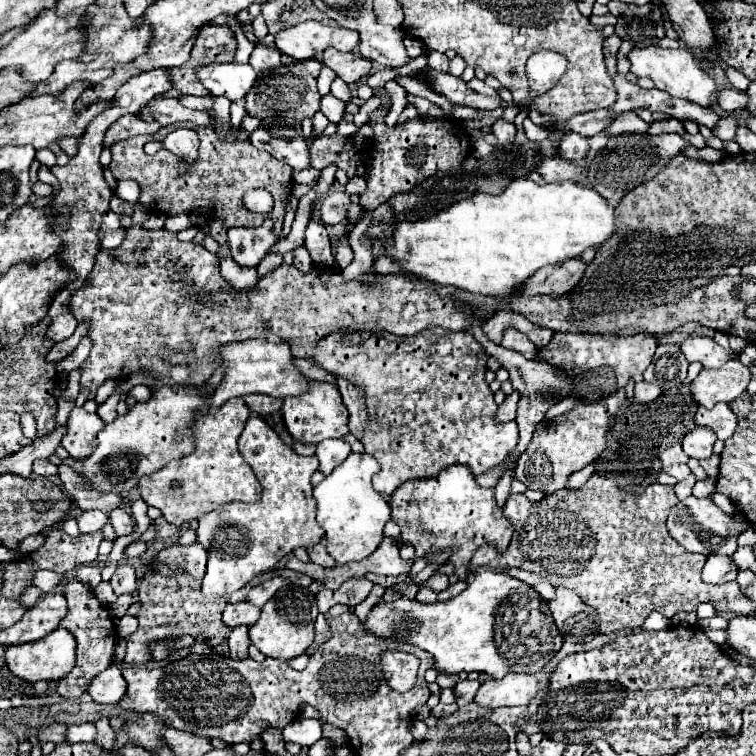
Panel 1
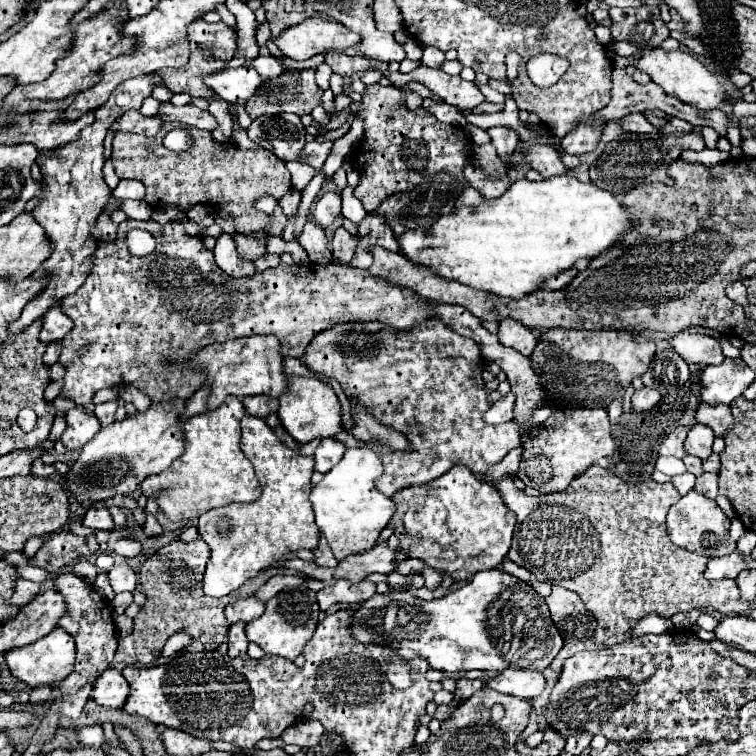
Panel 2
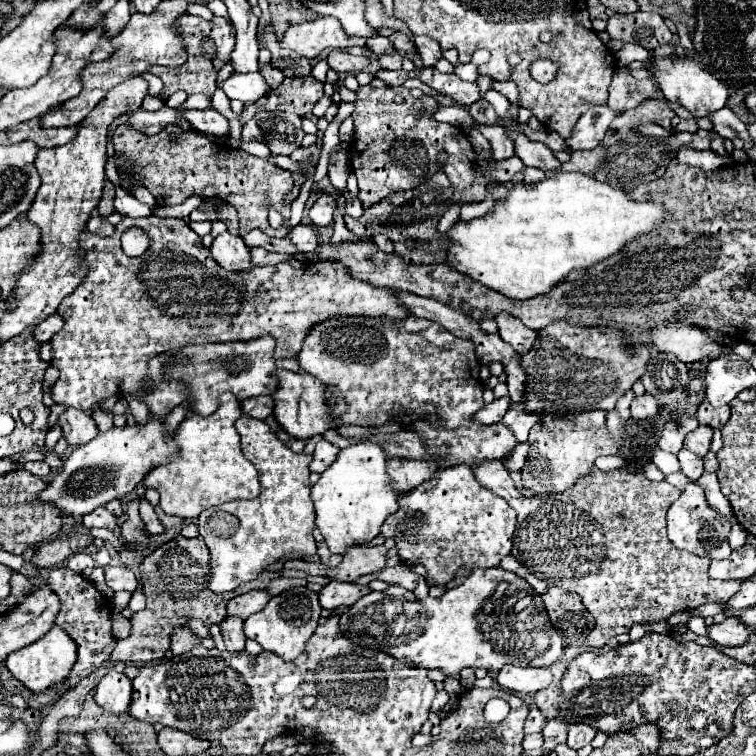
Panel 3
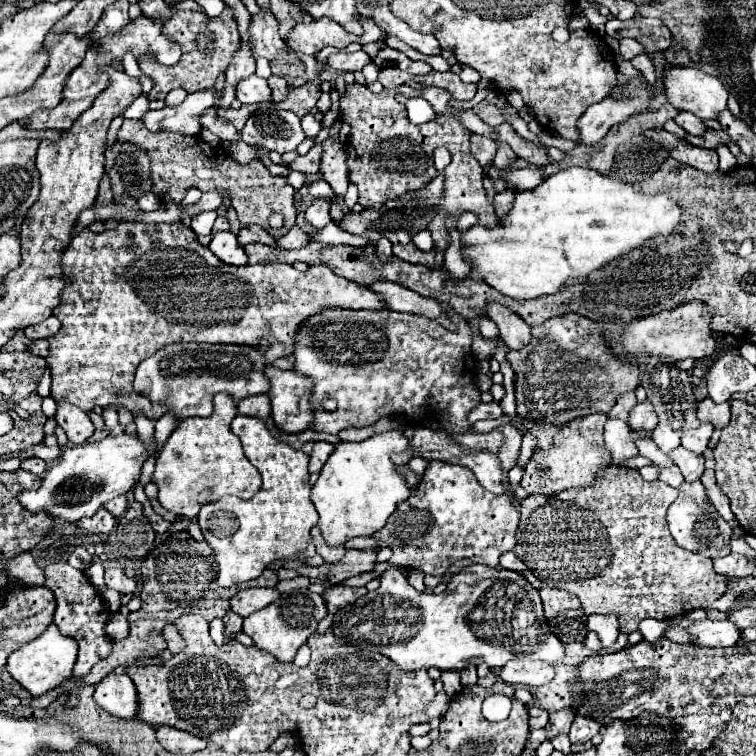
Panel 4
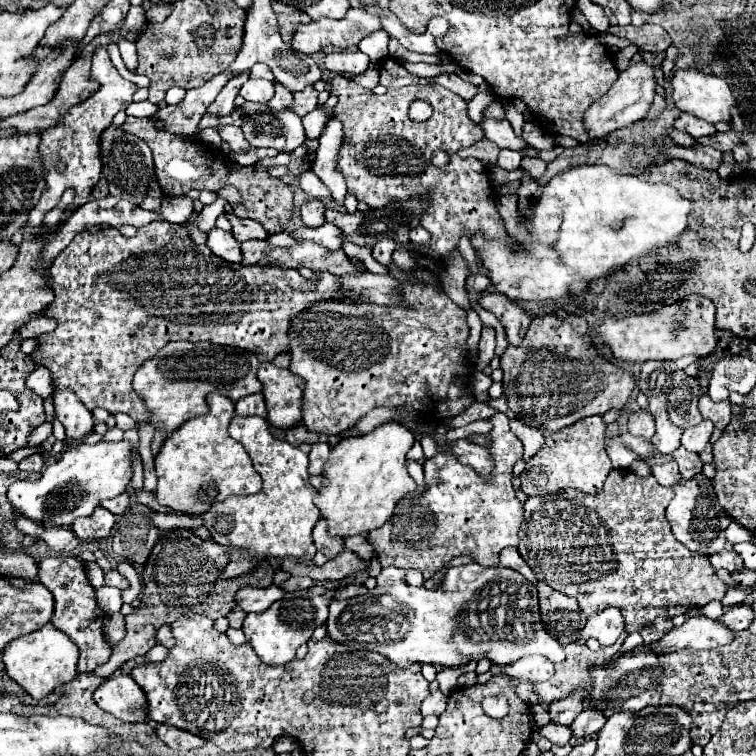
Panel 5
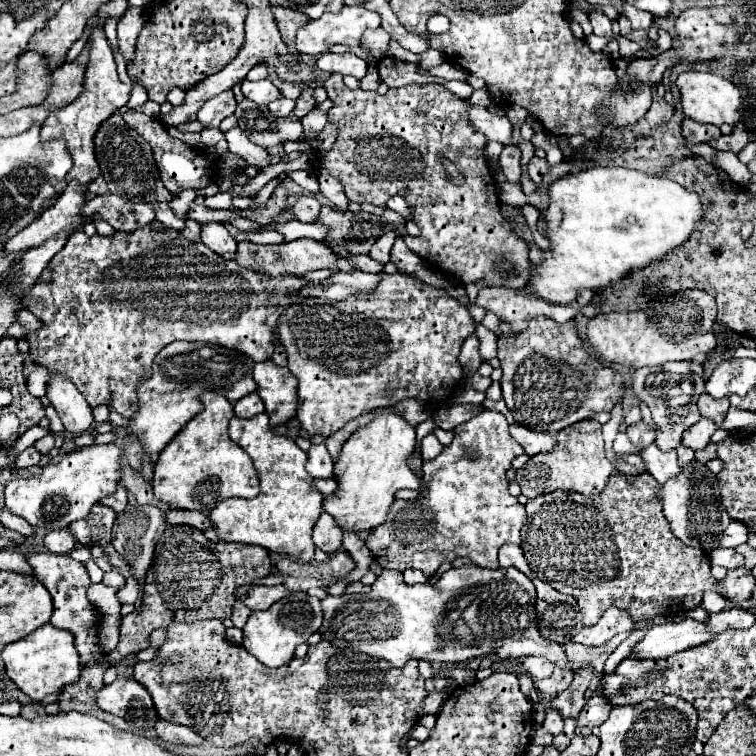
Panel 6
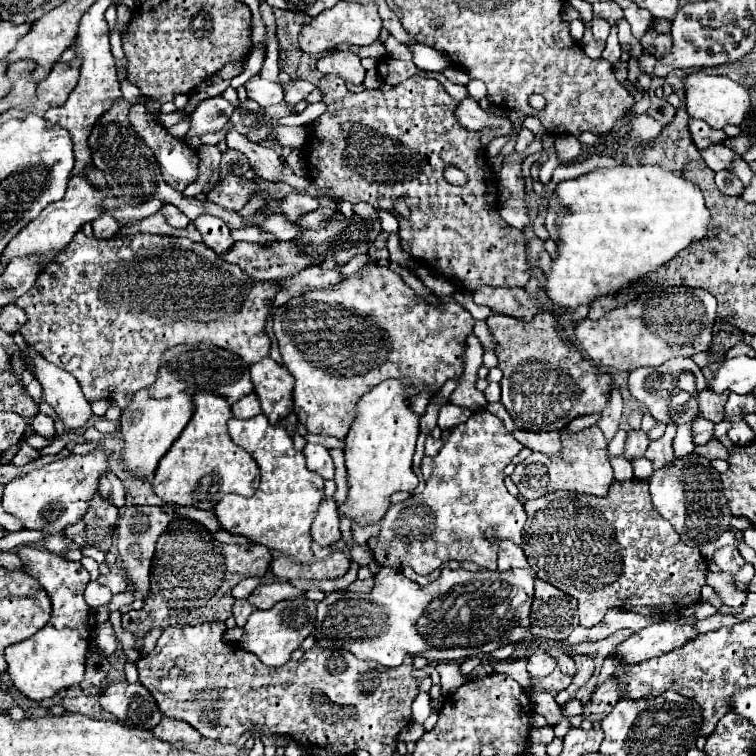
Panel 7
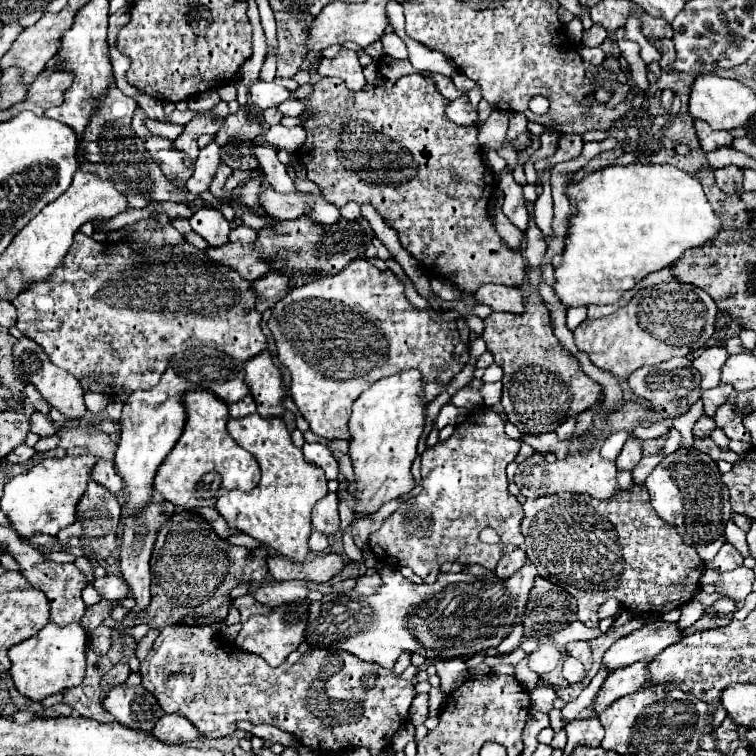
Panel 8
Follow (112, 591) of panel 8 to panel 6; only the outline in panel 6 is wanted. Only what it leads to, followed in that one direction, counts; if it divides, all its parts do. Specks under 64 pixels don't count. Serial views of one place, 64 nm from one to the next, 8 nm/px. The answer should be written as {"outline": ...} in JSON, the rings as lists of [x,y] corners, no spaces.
{"outline":[[[110,570],[108,574],[104,574],[102,584],[104,586],[112,586],[112,588],[122,588],[126,584],[126,580],[124,580],[124,576],[118,570]]]}

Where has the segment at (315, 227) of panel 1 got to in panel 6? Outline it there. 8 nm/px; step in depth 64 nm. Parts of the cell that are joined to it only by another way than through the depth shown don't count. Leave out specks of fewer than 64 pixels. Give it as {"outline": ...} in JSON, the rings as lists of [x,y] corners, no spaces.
{"outline":[[[225,223],[225,226],[230,234],[236,236],[238,242],[240,242],[240,240],[254,240],[254,242],[260,242],[260,244],[282,244],[282,242],[286,242],[284,236],[278,234],[278,232],[272,230],[272,228],[262,228],[262,230],[258,230],[258,232],[242,234],[242,232],[238,232],[231,224]]]}

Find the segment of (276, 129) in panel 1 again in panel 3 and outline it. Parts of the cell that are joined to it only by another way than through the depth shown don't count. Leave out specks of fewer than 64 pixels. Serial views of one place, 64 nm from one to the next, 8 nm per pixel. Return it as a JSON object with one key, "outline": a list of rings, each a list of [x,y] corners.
{"outline":[[[262,110],[244,124],[242,138],[264,142],[272,154],[290,156],[296,148],[300,148],[304,138],[302,118],[294,112],[276,114]]]}

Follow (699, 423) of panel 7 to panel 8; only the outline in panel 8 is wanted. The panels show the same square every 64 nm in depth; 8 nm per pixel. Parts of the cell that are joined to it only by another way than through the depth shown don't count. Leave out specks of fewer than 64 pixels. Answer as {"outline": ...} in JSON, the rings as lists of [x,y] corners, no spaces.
{"outline":[[[702,416],[702,418],[696,422],[696,426],[694,426],[694,436],[696,436],[696,438],[708,438],[714,428],[716,428],[716,422],[714,422],[712,418],[708,418],[708,416]]]}

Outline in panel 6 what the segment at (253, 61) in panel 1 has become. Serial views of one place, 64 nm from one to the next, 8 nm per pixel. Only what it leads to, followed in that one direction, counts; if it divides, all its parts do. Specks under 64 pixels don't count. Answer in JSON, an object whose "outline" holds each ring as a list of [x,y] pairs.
{"outline":[[[280,96],[278,100],[274,100],[274,102],[268,104],[268,110],[274,112],[276,116],[280,116],[280,114],[290,114],[292,108],[294,108],[294,100],[290,100],[290,98],[286,98],[286,96]]]}

